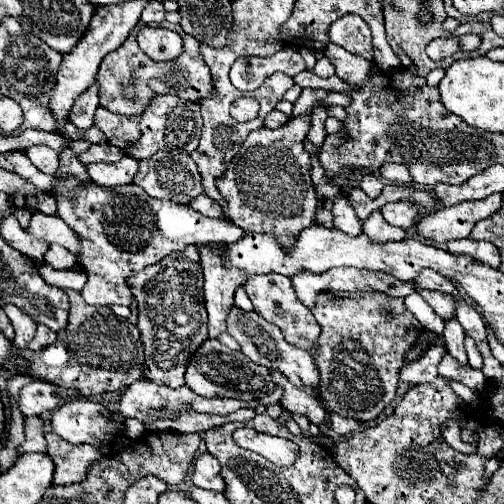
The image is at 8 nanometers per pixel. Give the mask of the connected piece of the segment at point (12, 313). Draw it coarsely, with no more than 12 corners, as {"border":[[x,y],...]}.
{"border":[[2,306],[10,318],[16,348],[26,344],[36,334],[36,322],[20,308]]}

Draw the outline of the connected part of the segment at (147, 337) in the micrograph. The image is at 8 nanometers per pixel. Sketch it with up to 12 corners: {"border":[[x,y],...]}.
{"border":[[198,248],[128,280],[144,380],[184,386],[208,338]]}

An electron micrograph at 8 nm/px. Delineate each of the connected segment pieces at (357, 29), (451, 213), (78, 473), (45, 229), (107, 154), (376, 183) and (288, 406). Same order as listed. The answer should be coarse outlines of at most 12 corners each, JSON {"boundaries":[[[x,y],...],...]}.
{"boundaries":[[[344,14],[328,40],[372,60],[372,32],[358,14]],[[502,194],[440,208],[416,222],[434,244],[470,236],[500,210]],[[54,432],[44,434],[54,462],[52,484],[84,480],[102,458],[96,446],[72,446]],[[34,212],[28,234],[74,254],[80,238],[60,216]],[[104,142],[80,154],[84,166],[92,162],[118,162],[126,154]],[[365,174],[360,187],[372,199],[384,187],[376,174]],[[270,372],[282,388],[280,406],[306,416],[312,424],[326,420],[314,392],[296,388],[282,372]]]}

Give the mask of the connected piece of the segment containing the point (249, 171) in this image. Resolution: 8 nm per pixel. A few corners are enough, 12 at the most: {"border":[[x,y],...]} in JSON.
{"border":[[308,116],[250,132],[218,190],[292,244],[316,224]]}

